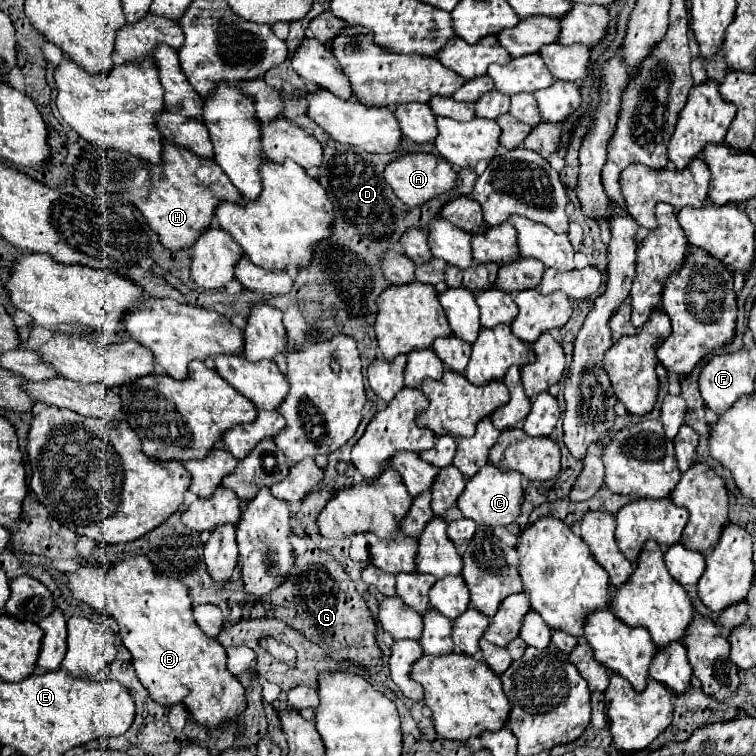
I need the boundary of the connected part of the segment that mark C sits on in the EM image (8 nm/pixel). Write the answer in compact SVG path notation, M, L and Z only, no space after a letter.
M488 463L488 467L482 467L474 479L468 479L466 491L458 497L458 509L462 511L462 517L476 521L476 525L484 529L494 527L508 527L516 521L520 515L520 507L524 503L524 487L522 487L522 475L516 471L498 471L494 465Z

